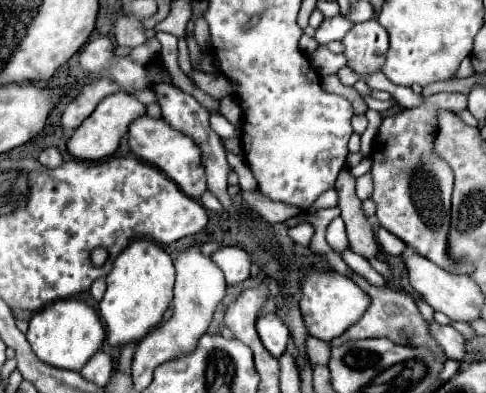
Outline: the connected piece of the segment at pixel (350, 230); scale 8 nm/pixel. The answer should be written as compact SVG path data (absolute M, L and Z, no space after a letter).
M343 166L343 170L339 172L335 190L339 194L341 218L343 218L345 228L347 228L347 238L349 238L351 250L359 252L363 258L377 256L379 246L377 246L373 228L363 214L361 200L355 196L355 176L349 174L347 166Z

